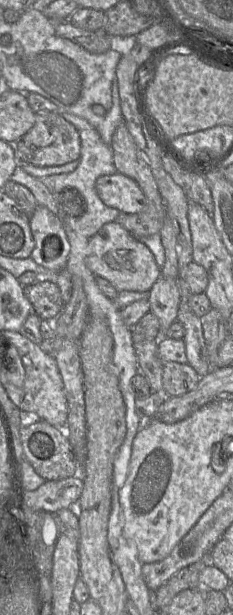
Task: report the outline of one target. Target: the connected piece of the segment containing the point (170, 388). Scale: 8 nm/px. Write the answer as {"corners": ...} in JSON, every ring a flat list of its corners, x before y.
{"corners":[[187,363,163,364,162,384,165,397,178,397,194,390,200,377]]}

